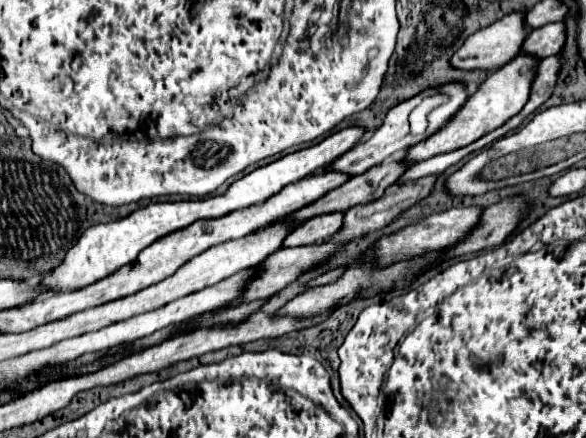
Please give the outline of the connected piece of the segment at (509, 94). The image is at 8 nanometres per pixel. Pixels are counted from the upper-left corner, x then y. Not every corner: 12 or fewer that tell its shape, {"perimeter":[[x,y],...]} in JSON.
{"perimeter":[[537,59],[493,71],[407,165],[461,149],[501,127],[529,99]]}

